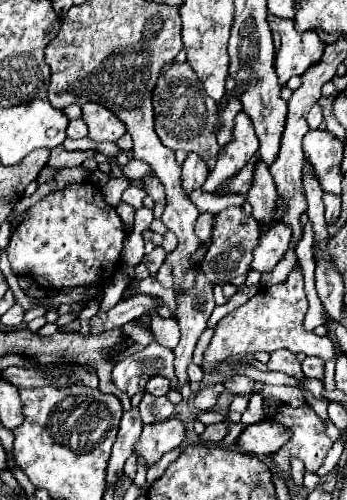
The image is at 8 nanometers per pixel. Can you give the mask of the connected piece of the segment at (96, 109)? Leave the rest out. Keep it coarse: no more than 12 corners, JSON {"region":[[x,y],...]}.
{"region":[[98,103],[82,105],[94,141],[118,141],[124,123]]}

